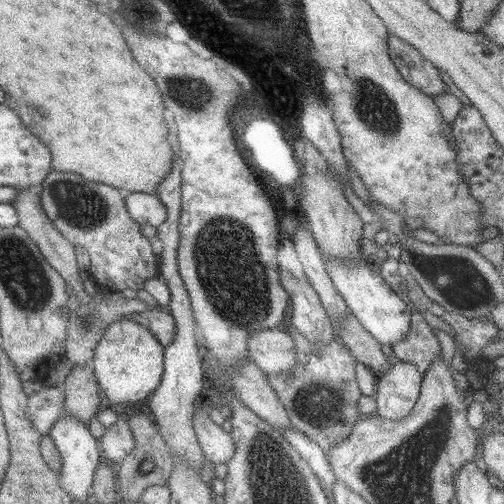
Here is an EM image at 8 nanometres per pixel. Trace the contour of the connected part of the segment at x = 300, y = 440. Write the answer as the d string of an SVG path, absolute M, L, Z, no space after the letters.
M279 429L282 436L296 449L300 456L308 462L312 470L319 476L322 484L331 489L338 481L327 461L324 449L311 437L296 429Z

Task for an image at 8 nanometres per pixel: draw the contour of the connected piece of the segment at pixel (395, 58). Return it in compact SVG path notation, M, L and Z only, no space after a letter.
M392 33L388 35L387 47L390 60L408 84L430 96L448 91L439 68L418 49Z

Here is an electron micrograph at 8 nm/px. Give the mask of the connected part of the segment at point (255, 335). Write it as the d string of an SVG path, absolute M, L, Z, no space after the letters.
M280 327L265 328L249 334L246 346L249 358L266 374L289 373L295 363L295 344Z

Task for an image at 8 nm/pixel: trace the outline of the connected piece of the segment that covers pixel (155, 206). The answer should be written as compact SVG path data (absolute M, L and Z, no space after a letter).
M126 193L125 200L129 216L138 224L150 224L157 227L168 218L166 207L155 194Z

